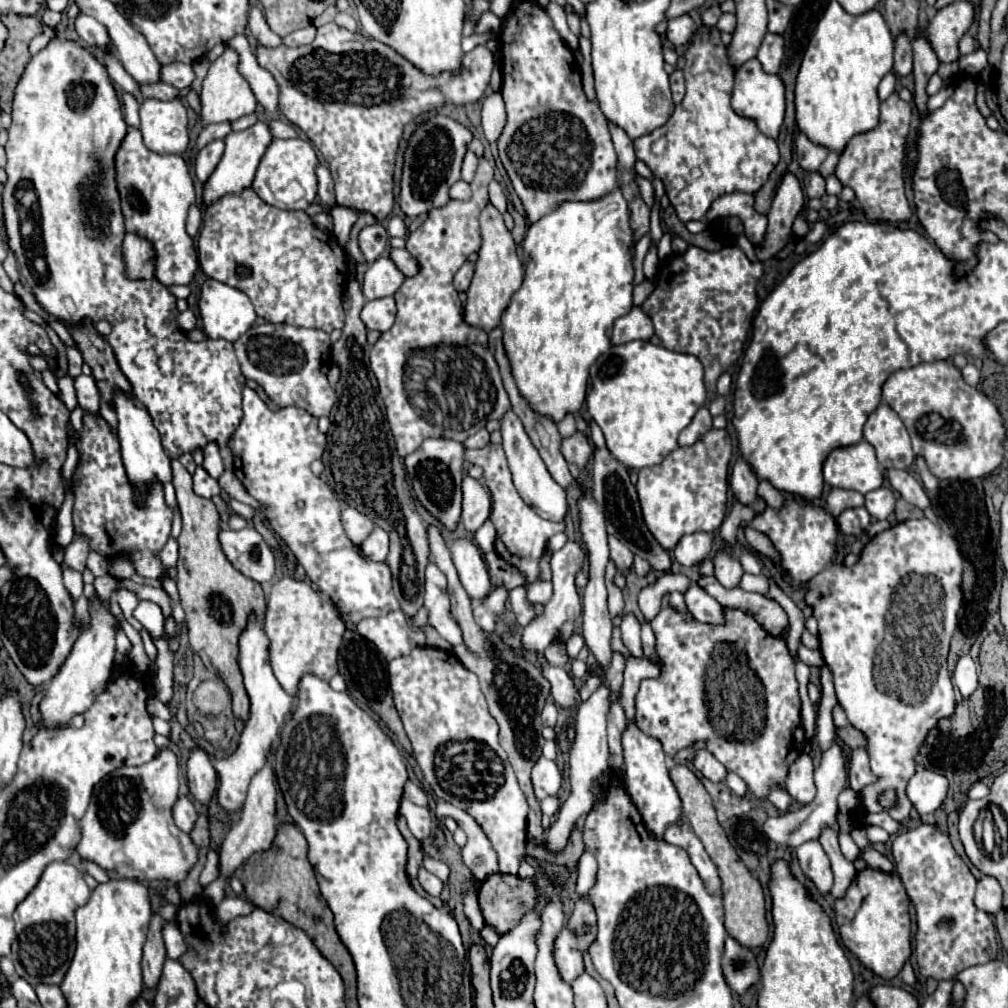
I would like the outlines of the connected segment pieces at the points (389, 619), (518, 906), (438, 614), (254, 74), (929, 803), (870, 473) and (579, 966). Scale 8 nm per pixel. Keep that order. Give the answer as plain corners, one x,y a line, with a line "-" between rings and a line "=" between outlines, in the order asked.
395,610
379,618
365,618
357,624
357,632
373,642
387,660
407,656
411,652
407,618
403,610
=
493,874
479,890
479,906
485,924
493,926
501,936
515,928
521,916
535,904
535,882
519,876
=
429,562
425,570
425,608
429,610
427,624
433,626
449,644
461,644
461,628
451,618
451,602
447,594
447,578
437,568
437,564
=
237,34
227,42
227,48
235,50
239,54
239,74
249,82
257,102
265,108
265,110
277,110
277,82
271,76
271,72
267,72
265,68
261,68
253,56
251,44
247,40
245,34
=
919,768
907,784
907,798
921,816
933,814
943,804
947,796
947,786
949,782
945,776
=
865,440
853,446
835,448
823,464
823,474
829,486
861,494
877,490
883,484
883,470
879,468
875,450
=
579,898
569,922
553,944
553,960
565,982
573,982
583,972
583,950
595,940
595,912
587,898

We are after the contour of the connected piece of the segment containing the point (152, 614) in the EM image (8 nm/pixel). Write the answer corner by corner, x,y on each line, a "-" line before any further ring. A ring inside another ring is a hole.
141,600
139,606
135,608
133,616
143,624
143,628
153,636
153,638
159,638
165,634
165,620
163,620
163,614
161,614
161,608
155,604
155,602
149,602
149,600

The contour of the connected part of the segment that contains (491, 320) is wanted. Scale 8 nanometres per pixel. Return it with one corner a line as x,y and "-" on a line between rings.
483,210
483,216
479,216
481,222
481,248
477,252
475,262
475,276
467,290
467,304
465,304
465,322
477,328
483,328
485,332
491,332
495,326
499,326
501,314
509,304
509,298
513,292
521,288
523,282
523,266
517,256
517,246
513,242
511,232
507,230
503,216
487,216
489,212

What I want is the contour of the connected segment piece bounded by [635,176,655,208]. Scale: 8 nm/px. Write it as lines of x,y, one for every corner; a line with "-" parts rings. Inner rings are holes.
637,176
635,180
637,180
637,184
639,184
639,192
641,192
641,198
643,198
643,202
645,202
649,208
653,208
653,206
655,206
653,184
651,184
647,178
643,178
643,176

